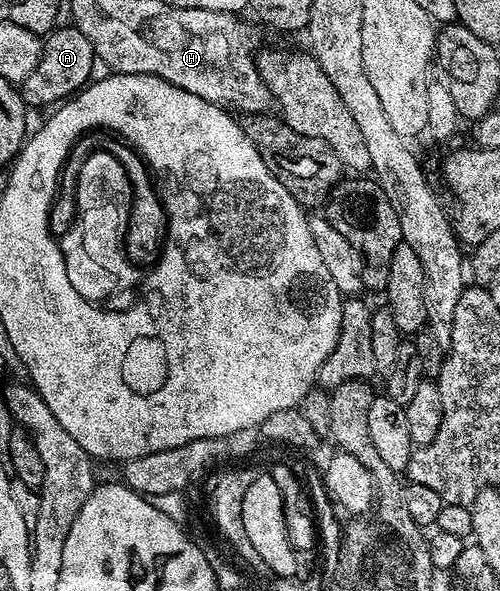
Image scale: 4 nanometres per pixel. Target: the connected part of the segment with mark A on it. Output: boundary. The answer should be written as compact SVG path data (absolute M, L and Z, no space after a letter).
M73 24L59 25L58 29L45 35L42 55L36 68L32 68L32 76L28 76L20 83L22 101L30 108L61 104L67 98L74 97L91 81L90 73L93 72L94 66L96 67L96 55L88 36L84 36L84 32L80 32Z

